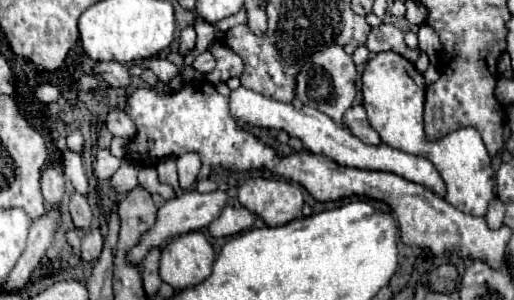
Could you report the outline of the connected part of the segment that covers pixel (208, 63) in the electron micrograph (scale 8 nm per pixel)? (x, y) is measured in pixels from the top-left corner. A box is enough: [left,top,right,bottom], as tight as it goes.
[193,52,215,74]

